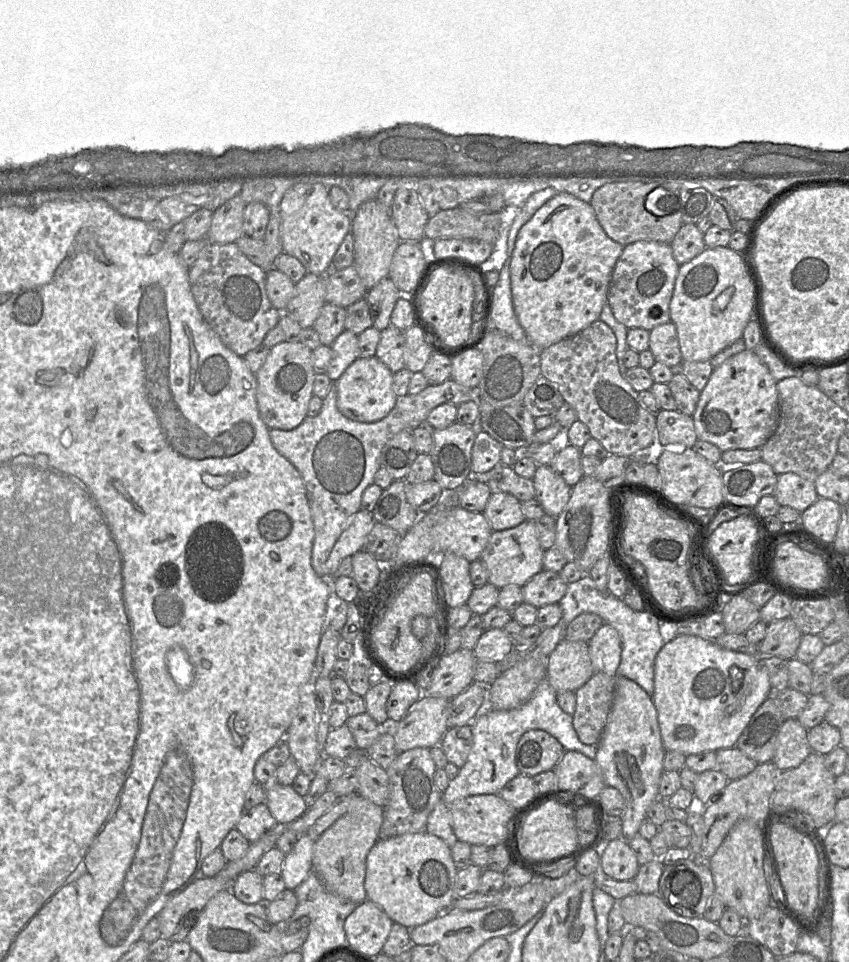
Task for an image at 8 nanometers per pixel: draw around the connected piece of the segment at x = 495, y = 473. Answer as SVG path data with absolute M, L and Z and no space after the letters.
M498 463L488 472L473 474L472 477L487 484L491 493L506 492L519 501L536 498L533 479L519 476L513 467L502 463Z

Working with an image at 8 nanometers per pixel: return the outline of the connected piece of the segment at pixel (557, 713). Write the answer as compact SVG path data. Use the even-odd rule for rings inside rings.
M546 678L523 705L512 710L485 708L481 711L470 724L473 741L468 759L442 793L442 800L451 805L469 796L498 794L509 781L520 774L516 765L516 748L522 735L530 730L543 730L555 737L566 751L577 751L595 760L597 746L586 745L579 740L573 726L573 716L560 708L556 694Z

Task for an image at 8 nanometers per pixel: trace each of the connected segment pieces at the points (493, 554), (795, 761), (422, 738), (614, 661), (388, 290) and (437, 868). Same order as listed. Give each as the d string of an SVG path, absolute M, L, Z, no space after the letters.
M525 520L516 527L492 531L480 561L488 573L488 583L497 588L507 585L523 587L535 574L543 570L543 553L534 521Z
M796 718L787 719L781 725L772 763L779 771L798 767L812 752L808 739L808 730Z
M422 693L405 717L389 727L397 751L402 753L413 748L431 749L439 745L449 729L449 701Z
M604 623L588 641L589 655L595 672L617 676L621 659L621 640L618 631Z
M389 276L367 291L365 299L369 304L372 327L382 331L391 325L390 318L399 298L400 291Z
M407 833L386 840L378 840L366 858L364 887L367 899L378 905L394 923L406 928L422 925L450 909L458 873L451 848L439 837L429 833Z

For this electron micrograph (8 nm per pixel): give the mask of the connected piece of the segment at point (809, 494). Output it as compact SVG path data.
M792 472L778 475L772 495L780 506L791 507L800 513L818 499L814 481Z

